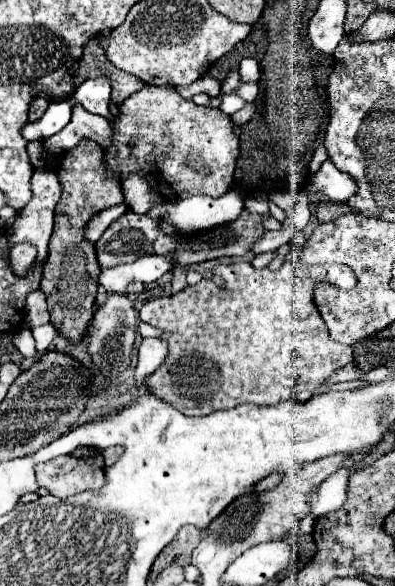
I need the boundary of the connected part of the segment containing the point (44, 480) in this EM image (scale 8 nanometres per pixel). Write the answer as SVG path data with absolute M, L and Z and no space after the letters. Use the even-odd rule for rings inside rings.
M76 449L74 455L52 459L36 467L40 487L64 499L88 489L100 489L104 483L104 459L96 449Z

